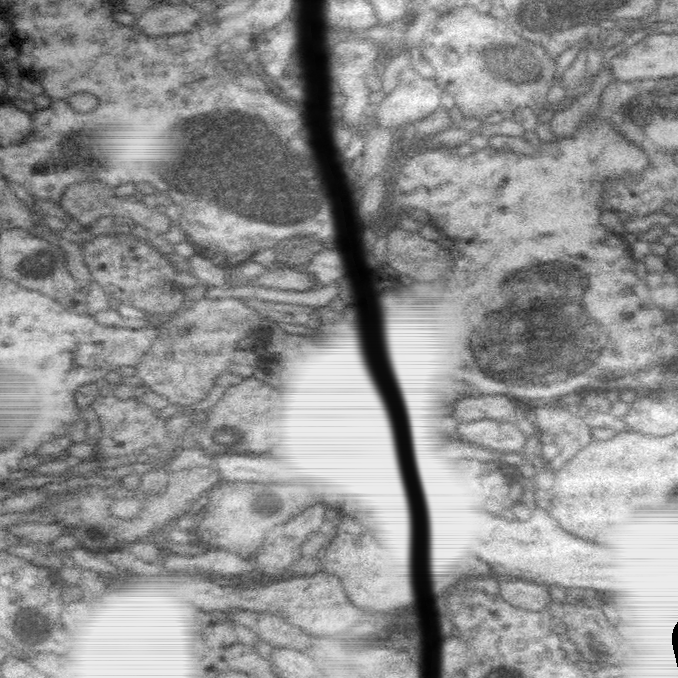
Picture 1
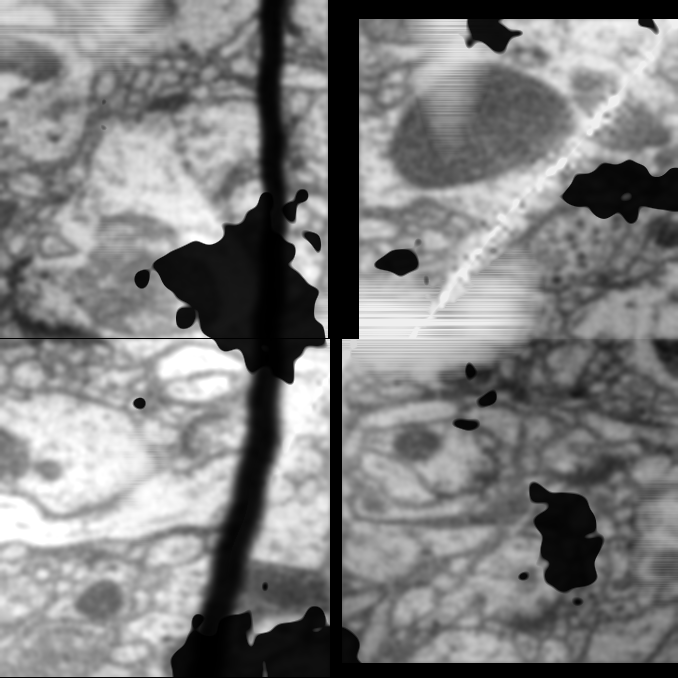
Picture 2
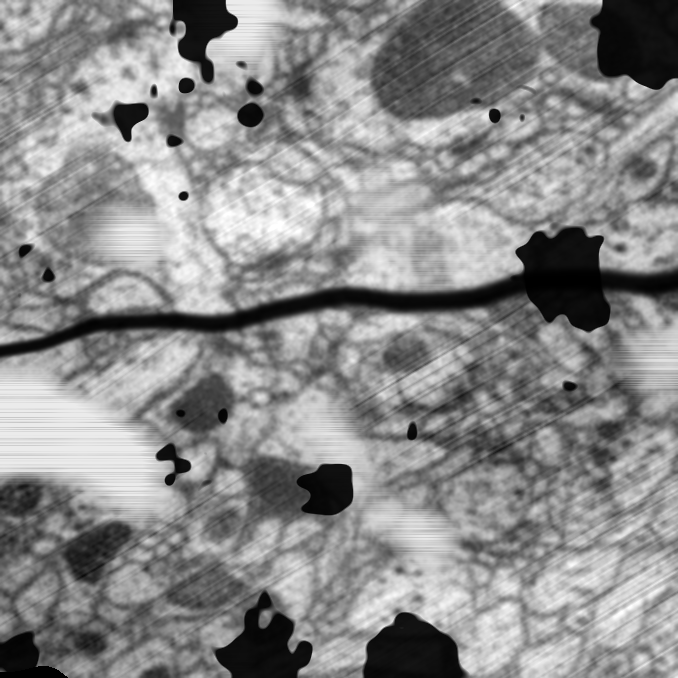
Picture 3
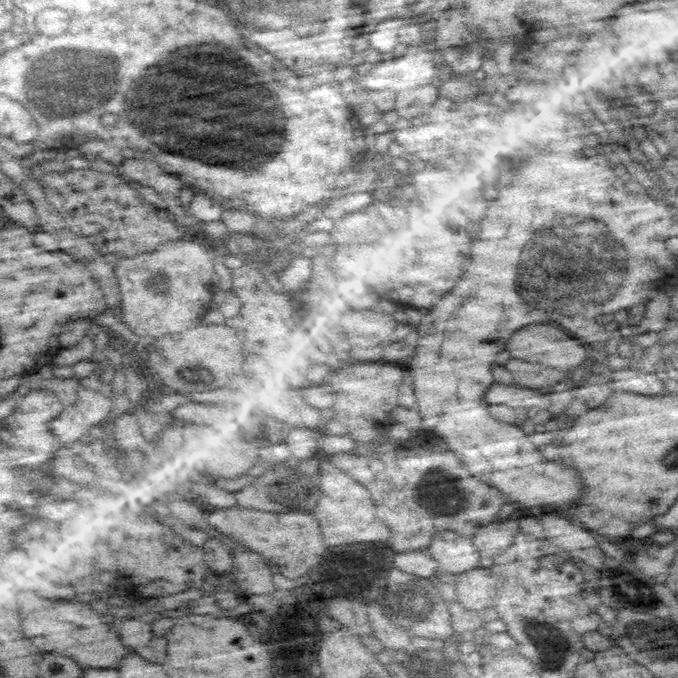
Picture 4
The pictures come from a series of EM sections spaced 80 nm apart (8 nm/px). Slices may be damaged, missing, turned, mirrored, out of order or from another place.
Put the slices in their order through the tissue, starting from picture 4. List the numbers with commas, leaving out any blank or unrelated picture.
4, 3, 2, 1

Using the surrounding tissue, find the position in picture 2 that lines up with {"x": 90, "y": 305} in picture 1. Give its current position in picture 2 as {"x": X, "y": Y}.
{"x": 618, "y": 276}

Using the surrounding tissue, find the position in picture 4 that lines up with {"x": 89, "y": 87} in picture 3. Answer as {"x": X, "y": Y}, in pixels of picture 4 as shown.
{"x": 586, "y": 147}

